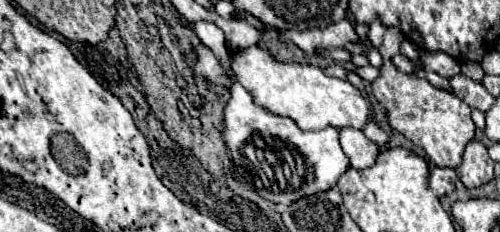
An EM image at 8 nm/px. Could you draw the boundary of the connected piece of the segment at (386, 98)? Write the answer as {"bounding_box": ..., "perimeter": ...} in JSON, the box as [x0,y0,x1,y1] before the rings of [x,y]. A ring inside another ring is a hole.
{"bounding_box":[371,28,475,168],"perimeter":[[[387,28],[383,42],[379,46],[379,54],[383,56],[383,66],[379,68],[379,78],[371,84],[371,94],[387,110],[385,118],[395,132],[403,134],[413,144],[421,146],[429,156],[429,160],[435,162],[437,166],[457,168],[461,164],[461,154],[465,150],[465,144],[475,136],[471,108],[455,94],[431,86],[429,80],[401,72],[393,64],[393,56],[399,54],[401,42],[403,42],[401,30]]]}

